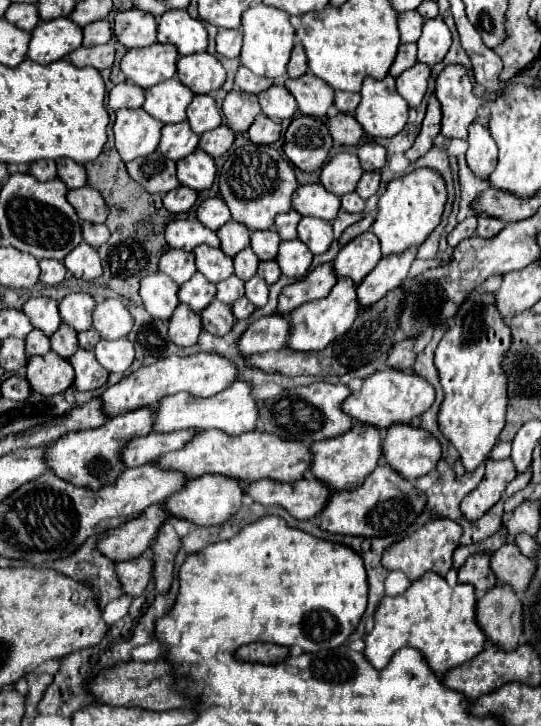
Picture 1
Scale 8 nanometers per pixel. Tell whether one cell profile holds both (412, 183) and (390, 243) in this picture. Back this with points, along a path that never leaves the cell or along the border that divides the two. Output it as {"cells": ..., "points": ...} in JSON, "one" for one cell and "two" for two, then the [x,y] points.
{"cells":"one","points":[[403,207],[389,241]]}

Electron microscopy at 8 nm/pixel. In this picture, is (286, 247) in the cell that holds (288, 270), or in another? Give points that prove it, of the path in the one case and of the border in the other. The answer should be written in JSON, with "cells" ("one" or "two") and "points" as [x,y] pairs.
{"cells":"one","points":[[286,259]]}

